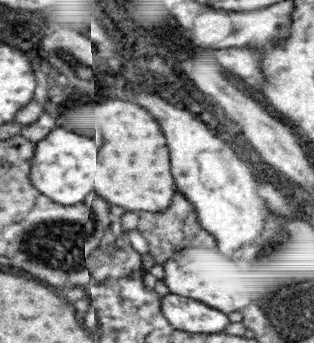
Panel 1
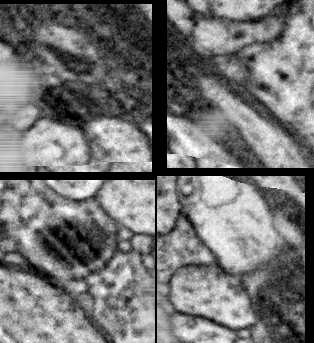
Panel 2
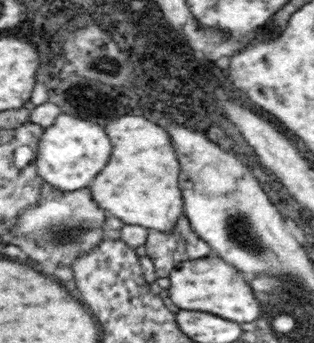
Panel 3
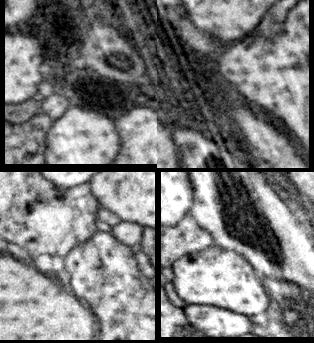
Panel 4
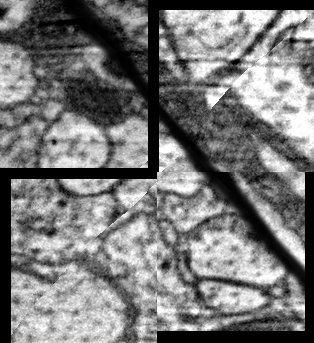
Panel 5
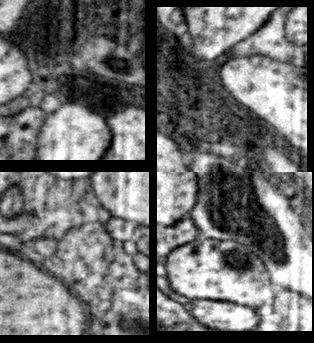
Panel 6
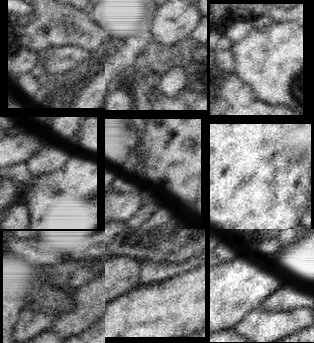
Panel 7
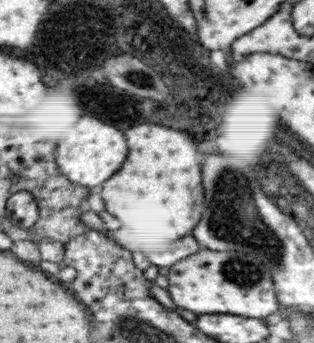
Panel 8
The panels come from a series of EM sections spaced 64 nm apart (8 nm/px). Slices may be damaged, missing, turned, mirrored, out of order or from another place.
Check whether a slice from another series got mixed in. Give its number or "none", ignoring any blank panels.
7

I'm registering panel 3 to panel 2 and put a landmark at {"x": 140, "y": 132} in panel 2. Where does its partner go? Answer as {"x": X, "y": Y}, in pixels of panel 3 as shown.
{"x": 157, "y": 130}

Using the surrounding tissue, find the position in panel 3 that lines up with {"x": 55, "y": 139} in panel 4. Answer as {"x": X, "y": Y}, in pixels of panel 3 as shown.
{"x": 50, "y": 147}

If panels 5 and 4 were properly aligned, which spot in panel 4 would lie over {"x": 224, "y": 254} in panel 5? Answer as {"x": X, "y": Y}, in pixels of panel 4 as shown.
{"x": 212, "y": 281}

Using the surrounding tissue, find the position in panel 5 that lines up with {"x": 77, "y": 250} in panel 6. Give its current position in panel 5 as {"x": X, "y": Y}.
{"x": 125, "y": 242}

